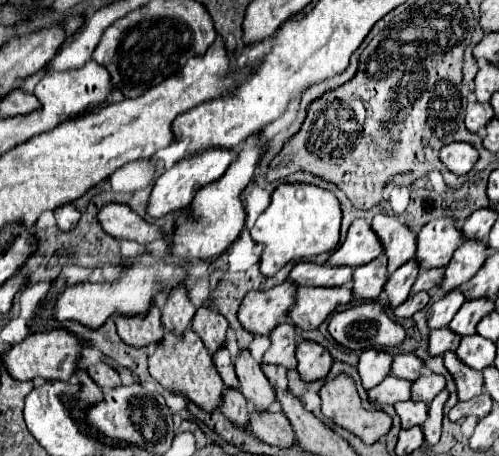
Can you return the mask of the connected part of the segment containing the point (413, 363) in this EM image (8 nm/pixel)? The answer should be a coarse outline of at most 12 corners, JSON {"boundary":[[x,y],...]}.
{"boundary":[[414,354],[394,356],[390,374],[416,380],[424,368]]}

